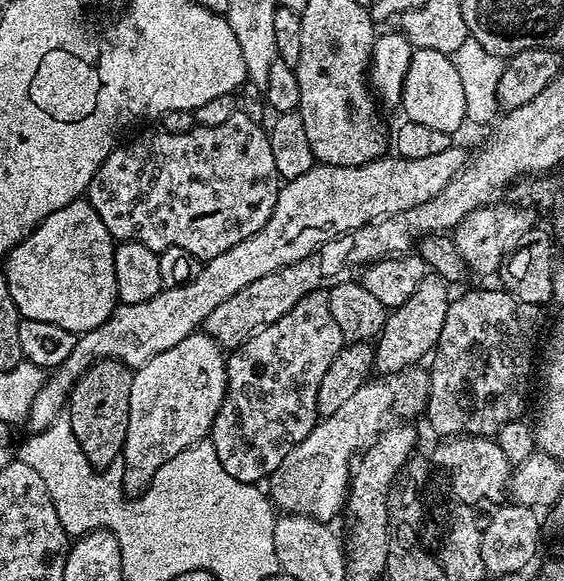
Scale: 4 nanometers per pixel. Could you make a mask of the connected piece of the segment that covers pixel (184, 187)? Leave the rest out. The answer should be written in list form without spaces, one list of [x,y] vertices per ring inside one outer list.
[[[239,109],[222,125],[212,125],[211,127],[195,125],[188,133],[172,133],[161,129],[155,131],[155,135],[142,135],[139,139],[132,140],[131,143],[124,144],[125,142],[123,142],[121,145],[115,146],[112,154],[98,166],[89,187],[86,188],[85,198],[92,205],[92,209],[96,209],[96,213],[100,213],[100,221],[104,221],[108,233],[115,241],[148,245],[148,249],[157,252],[169,247],[188,249],[188,253],[205,261],[212,257],[220,257],[220,253],[228,253],[228,249],[232,249],[232,245],[240,245],[240,241],[252,237],[252,233],[256,233],[266,224],[268,217],[272,217],[272,209],[276,209],[280,180],[276,161],[272,157],[270,136],[265,126],[261,127],[252,116],[245,115],[245,110]]]

